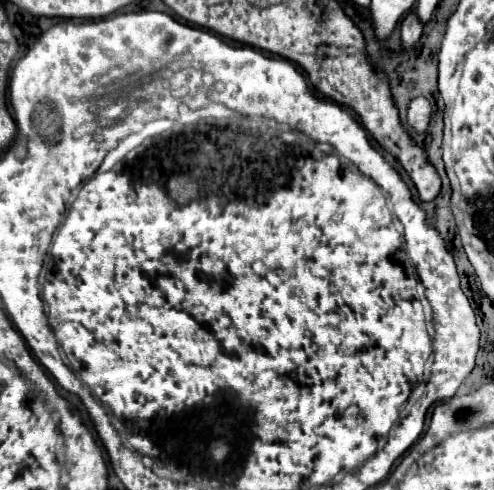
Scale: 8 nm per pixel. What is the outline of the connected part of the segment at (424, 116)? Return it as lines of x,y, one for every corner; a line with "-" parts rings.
416,97
410,107
408,107
408,123
418,131
426,131
428,129
428,123
430,123
430,117
432,117
432,107
430,107
430,101
426,97

